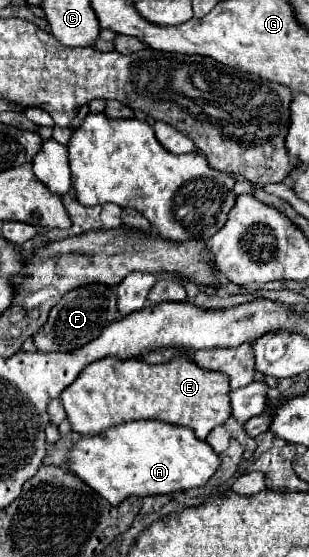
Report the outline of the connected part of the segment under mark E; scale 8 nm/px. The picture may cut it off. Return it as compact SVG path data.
M185 357L163 365L149 365L137 359L101 359L81 371L61 393L61 401L71 429L81 435L101 435L109 427L135 419L159 419L191 427L199 439L205 439L213 427L223 425L231 417L227 395L227 375L203 371L195 361Z

